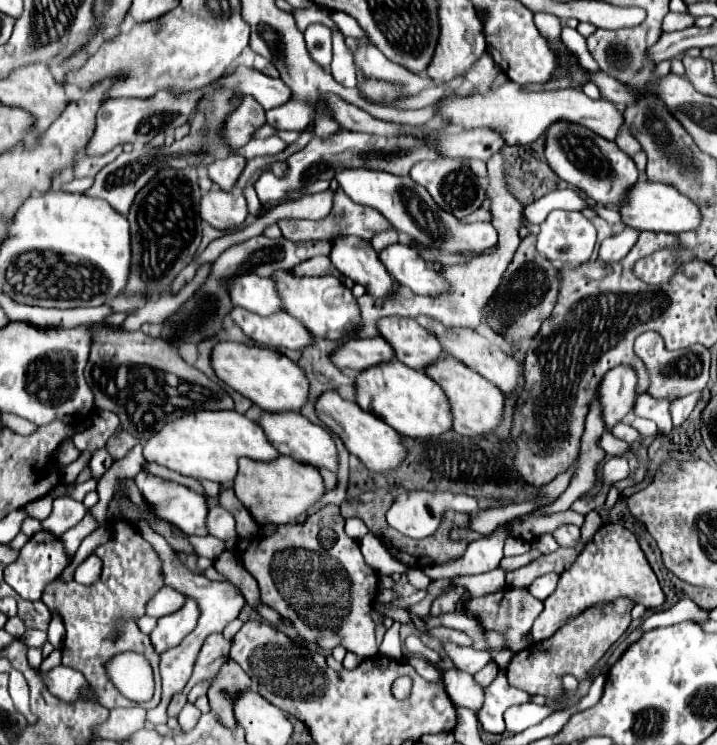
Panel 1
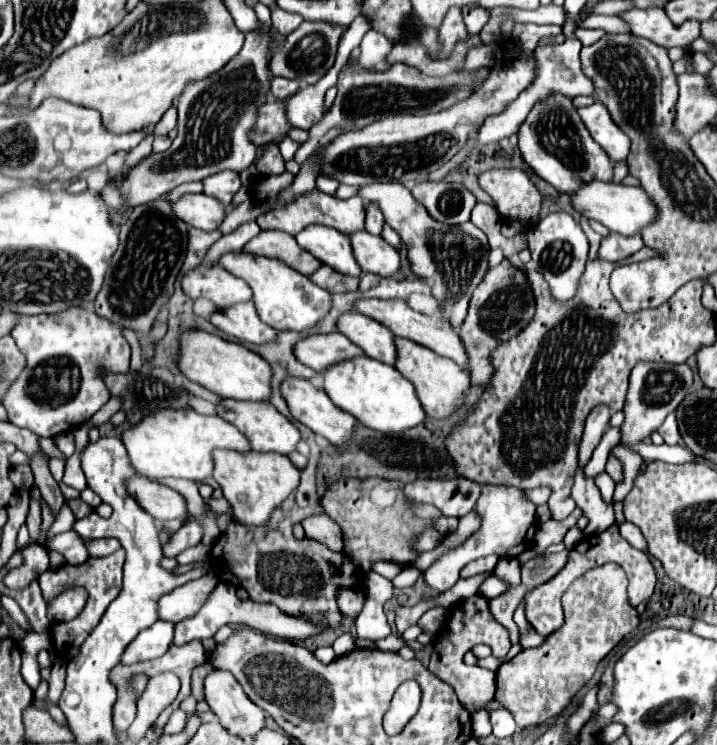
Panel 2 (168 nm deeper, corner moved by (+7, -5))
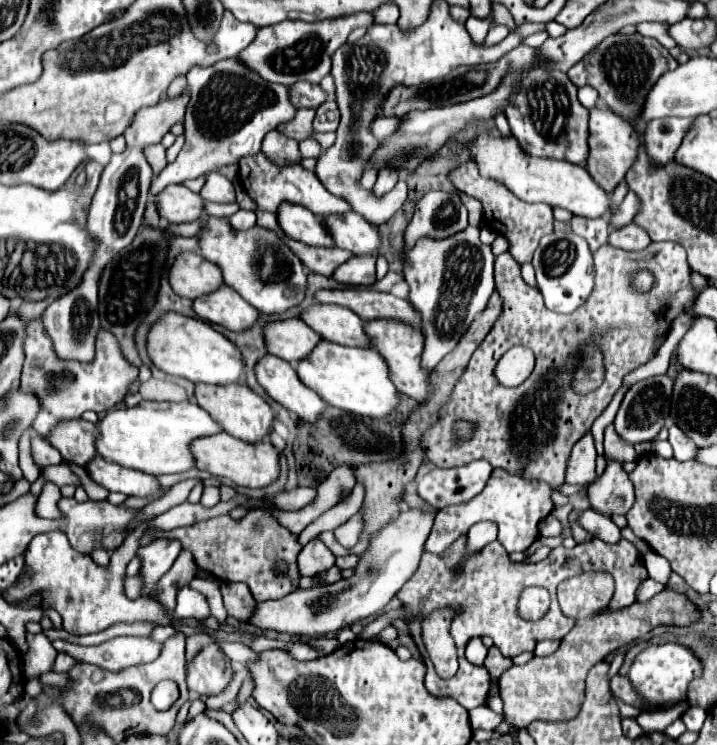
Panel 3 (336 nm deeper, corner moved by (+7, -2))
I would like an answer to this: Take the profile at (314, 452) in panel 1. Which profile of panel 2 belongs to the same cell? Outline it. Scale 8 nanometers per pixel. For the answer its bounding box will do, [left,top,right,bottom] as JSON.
[216,398,300,454]

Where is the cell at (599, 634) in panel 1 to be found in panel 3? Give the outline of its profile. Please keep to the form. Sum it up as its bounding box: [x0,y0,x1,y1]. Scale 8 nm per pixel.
[500,571,700,729]

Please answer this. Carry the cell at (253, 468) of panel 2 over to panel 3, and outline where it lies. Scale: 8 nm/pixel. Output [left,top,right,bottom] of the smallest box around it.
[192,433,280,489]

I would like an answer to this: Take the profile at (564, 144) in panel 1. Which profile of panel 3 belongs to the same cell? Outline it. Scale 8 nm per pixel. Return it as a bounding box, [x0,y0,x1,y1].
[506,71,588,167]

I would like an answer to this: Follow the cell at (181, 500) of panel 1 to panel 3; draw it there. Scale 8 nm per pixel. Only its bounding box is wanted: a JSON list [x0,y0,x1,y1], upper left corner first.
[90,459,162,497]

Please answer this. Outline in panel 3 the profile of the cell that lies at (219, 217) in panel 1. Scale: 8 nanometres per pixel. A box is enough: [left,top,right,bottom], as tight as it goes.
[156,185,204,223]

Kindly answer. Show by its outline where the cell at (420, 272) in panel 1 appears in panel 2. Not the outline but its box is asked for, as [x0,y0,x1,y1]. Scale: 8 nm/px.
[348,230,400,276]

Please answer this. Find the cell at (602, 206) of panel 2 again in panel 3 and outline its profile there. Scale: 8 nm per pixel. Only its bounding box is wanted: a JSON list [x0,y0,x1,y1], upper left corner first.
[472,131,612,217]

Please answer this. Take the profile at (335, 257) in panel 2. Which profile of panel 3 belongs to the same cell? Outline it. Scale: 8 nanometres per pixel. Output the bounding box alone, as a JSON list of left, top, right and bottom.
[278,203,336,249]

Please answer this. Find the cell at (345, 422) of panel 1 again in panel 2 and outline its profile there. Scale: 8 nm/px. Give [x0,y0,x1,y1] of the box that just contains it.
[280,378,356,446]

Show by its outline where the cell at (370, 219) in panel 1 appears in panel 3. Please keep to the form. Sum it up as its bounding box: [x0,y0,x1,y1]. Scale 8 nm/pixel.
[240,155,352,215]

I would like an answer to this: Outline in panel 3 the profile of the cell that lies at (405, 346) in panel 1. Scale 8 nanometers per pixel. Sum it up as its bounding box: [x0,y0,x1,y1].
[302,305,372,349]

